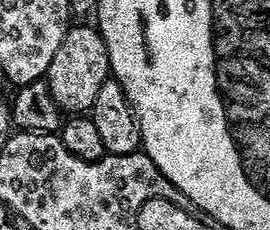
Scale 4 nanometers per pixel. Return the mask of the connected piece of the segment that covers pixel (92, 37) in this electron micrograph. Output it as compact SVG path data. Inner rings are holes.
M86 23L75 24L66 32L64 43L60 43L60 51L56 51L50 72L44 80L50 86L52 99L61 107L66 115L86 115L91 112L100 95L100 87L111 80L110 56L97 28L86 26Z

